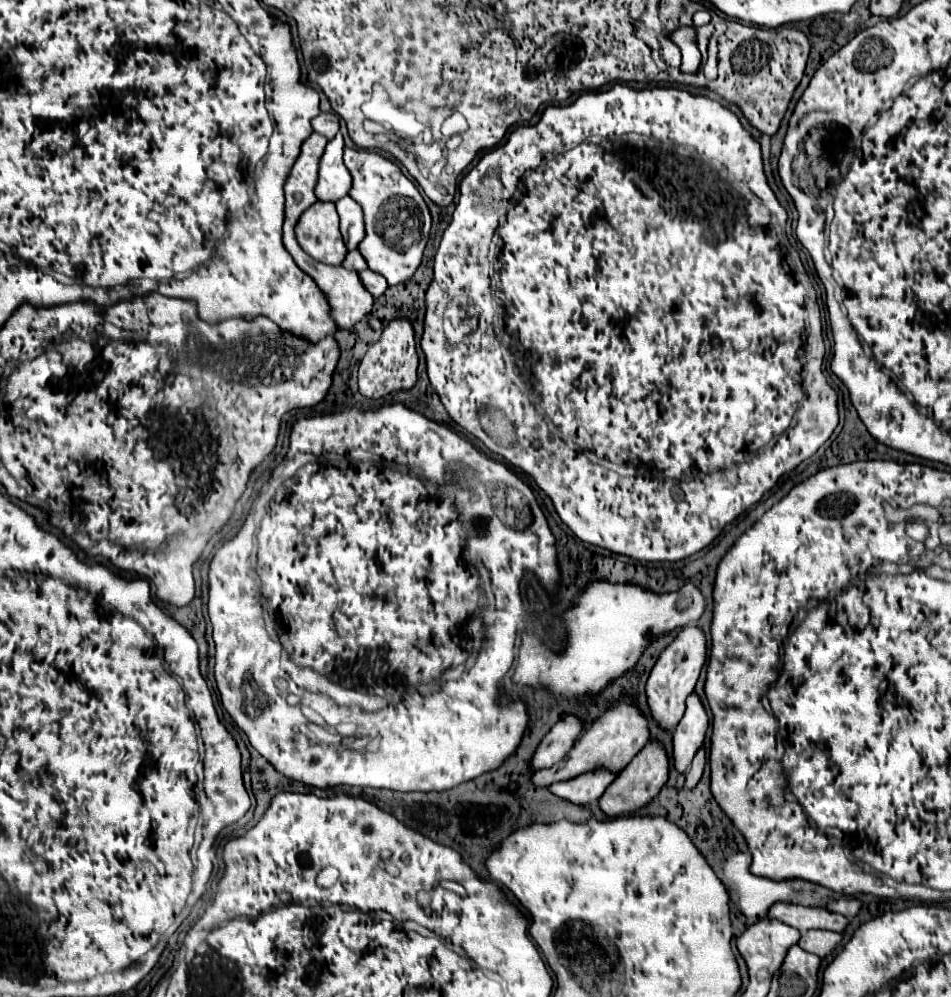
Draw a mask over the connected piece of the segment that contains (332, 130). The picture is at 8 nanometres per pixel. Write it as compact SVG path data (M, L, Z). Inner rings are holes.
M321 112L317 118L311 120L311 126L313 126L313 130L317 134L325 136L327 140L331 140L339 132L339 118L337 118L337 114L325 114L325 112Z

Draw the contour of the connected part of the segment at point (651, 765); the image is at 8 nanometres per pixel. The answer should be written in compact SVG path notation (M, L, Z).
M655 740L647 742L643 752L639 752L639 756L635 756L635 760L631 760L631 764L609 784L607 792L599 798L599 808L611 818L621 814L631 814L637 808L643 808L659 794L661 786L667 782L667 772L669 772L669 760L663 746Z

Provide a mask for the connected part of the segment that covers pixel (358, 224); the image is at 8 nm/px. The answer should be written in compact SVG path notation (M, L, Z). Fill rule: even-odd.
M349 196L337 200L335 206L337 206L337 214L339 214L339 222L341 222L341 234L343 234L347 250L357 248L359 240L363 240L363 210Z

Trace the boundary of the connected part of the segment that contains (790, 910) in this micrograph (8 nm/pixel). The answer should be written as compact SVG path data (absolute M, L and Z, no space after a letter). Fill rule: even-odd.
M775 902L767 918L781 920L787 926L797 928L799 932L807 932L813 928L819 930L831 930L831 932L843 932L847 926L847 918L835 916L827 912L825 908L807 908L807 906L797 906L797 904L785 904L785 902Z

